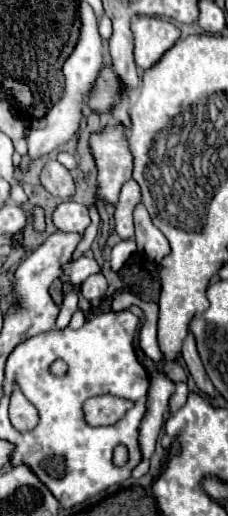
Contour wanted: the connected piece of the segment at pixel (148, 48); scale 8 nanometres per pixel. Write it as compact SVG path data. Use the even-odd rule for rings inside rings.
M136 17L132 21L134 59L142 69L152 67L164 51L168 51L180 37L180 29L160 17Z

